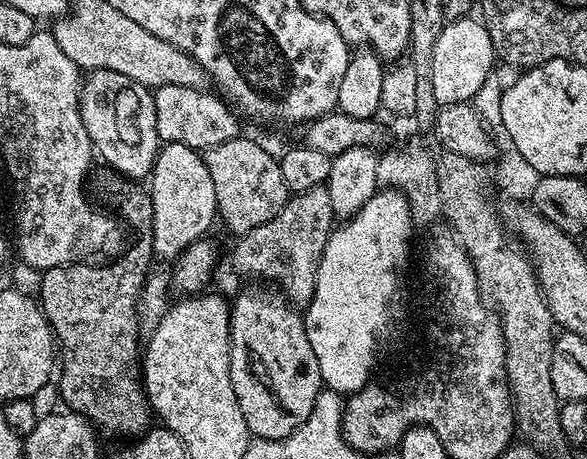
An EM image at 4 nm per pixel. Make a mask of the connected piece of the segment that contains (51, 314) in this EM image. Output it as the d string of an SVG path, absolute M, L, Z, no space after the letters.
M143 231L143 243L132 242L122 254L115 257L120 259L115 259L104 267L94 267L94 262L91 261L66 263L63 267L42 272L40 278L43 280L39 283L37 302L42 307L43 315L49 321L56 340L61 344L61 370L57 375L57 386L62 402L75 414L90 419L100 432L108 431L111 435L139 437L153 423L153 415L140 379L139 296L143 283L153 270L151 259L153 260L154 255L153 235L147 235L147 231Z

